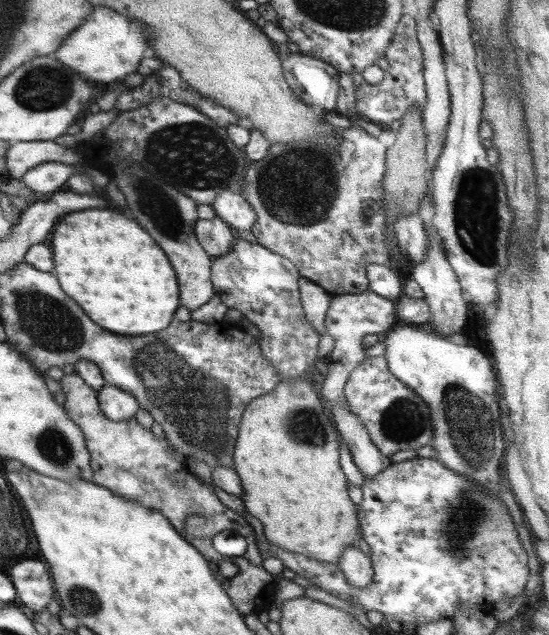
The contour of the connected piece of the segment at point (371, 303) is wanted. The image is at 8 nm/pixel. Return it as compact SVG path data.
M366 289L364 292L360 294L348 294L348 295L336 295L333 296L330 304L328 306L325 319L324 319L324 326L326 327L326 333L328 336L331 336L333 339L333 348L331 350L330 355L330 362L326 364L326 368L328 372L326 372L324 382L321 388L321 395L322 400L327 404L330 402L332 403L340 403L343 407L347 408L347 402L343 397L343 388L348 380L348 374L356 368L356 365L366 357L364 353L364 348L360 343L360 340L366 334L380 334L385 333L386 331L390 330L392 326L396 322L395 318L395 304L396 302L392 300L386 300L386 298L382 298L378 296L378 294L374 294L371 290Z

